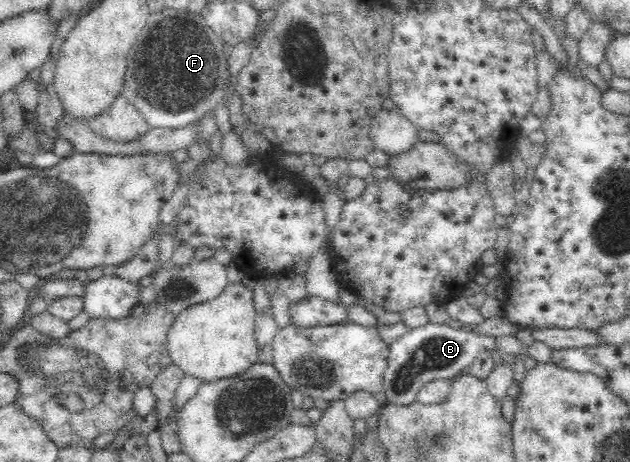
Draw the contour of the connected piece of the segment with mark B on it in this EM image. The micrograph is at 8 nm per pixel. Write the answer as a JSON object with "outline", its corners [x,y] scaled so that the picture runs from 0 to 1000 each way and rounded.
{"outline":[[[679,699],[671,708],[648,712],[643,723],[630,732],[617,749],[616,792],[608,812],[608,848],[614,864],[613,872],[632,879],[651,879],[651,874],[657,874],[667,844],[676,831],[695,820],[721,823],[721,818],[735,810],[744,797],[744,790],[756,777],[760,760],[765,760],[767,753],[783,760],[784,734],[784,729],[752,721],[743,708],[732,706],[730,712],[724,712],[705,699]]]}

